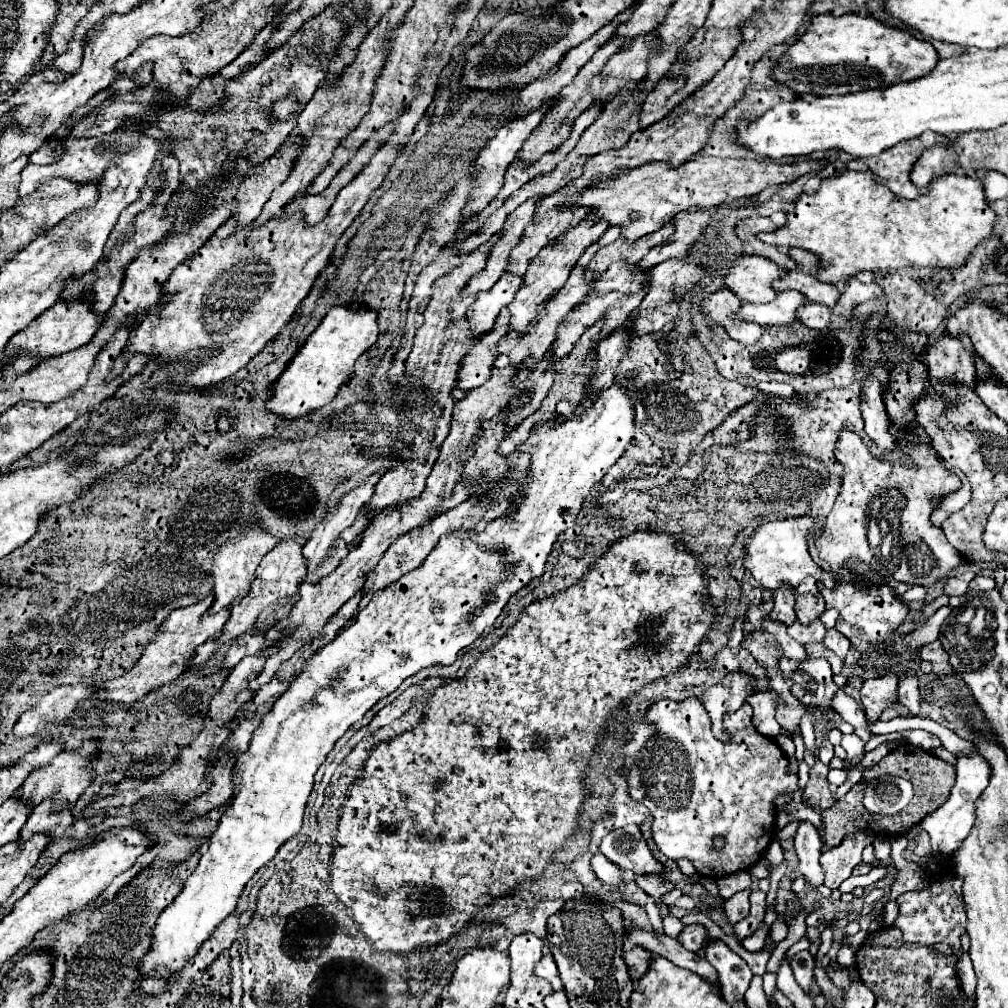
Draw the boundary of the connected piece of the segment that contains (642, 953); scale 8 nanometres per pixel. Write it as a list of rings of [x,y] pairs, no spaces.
[[[631,946],[625,954],[623,960],[629,968],[629,976],[633,982],[637,982],[647,970],[649,970],[649,962],[653,960],[653,954],[649,950],[643,950],[641,946]]]

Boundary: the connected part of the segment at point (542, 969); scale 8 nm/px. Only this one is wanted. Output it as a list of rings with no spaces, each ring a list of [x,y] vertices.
[[[545,954],[545,956],[535,964],[535,974],[541,976],[543,980],[547,980],[547,982],[553,986],[553,990],[563,990],[563,982],[561,982],[561,978],[559,978],[559,972],[557,972],[557,966],[555,966],[551,954]]]

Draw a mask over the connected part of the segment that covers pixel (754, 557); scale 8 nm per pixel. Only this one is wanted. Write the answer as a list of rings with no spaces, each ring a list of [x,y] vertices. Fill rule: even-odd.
[[[795,516],[785,520],[775,520],[761,524],[751,538],[745,542],[745,562],[743,566],[753,574],[757,582],[761,582],[767,590],[777,590],[781,582],[789,582],[797,594],[819,594],[817,580],[823,572],[807,550],[807,534],[815,528],[815,522],[809,516]]]

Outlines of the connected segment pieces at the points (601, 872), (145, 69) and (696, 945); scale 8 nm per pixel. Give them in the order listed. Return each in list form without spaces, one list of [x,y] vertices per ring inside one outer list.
[[[601,852],[593,854],[591,858],[591,868],[593,872],[597,874],[597,878],[603,882],[603,884],[609,884],[609,886],[621,886],[623,880],[621,880],[621,870],[609,860],[605,858]]]
[[[147,62],[145,66],[141,66],[139,70],[137,70],[137,74],[135,74],[135,84],[137,86],[147,86],[151,80],[153,80],[153,74],[151,74],[151,70],[153,70],[153,62]]]
[[[691,924],[691,926],[685,926],[679,934],[679,942],[691,950],[691,952],[697,952],[699,948],[703,948],[705,944],[705,936],[707,936],[707,930],[701,926],[701,924]]]

